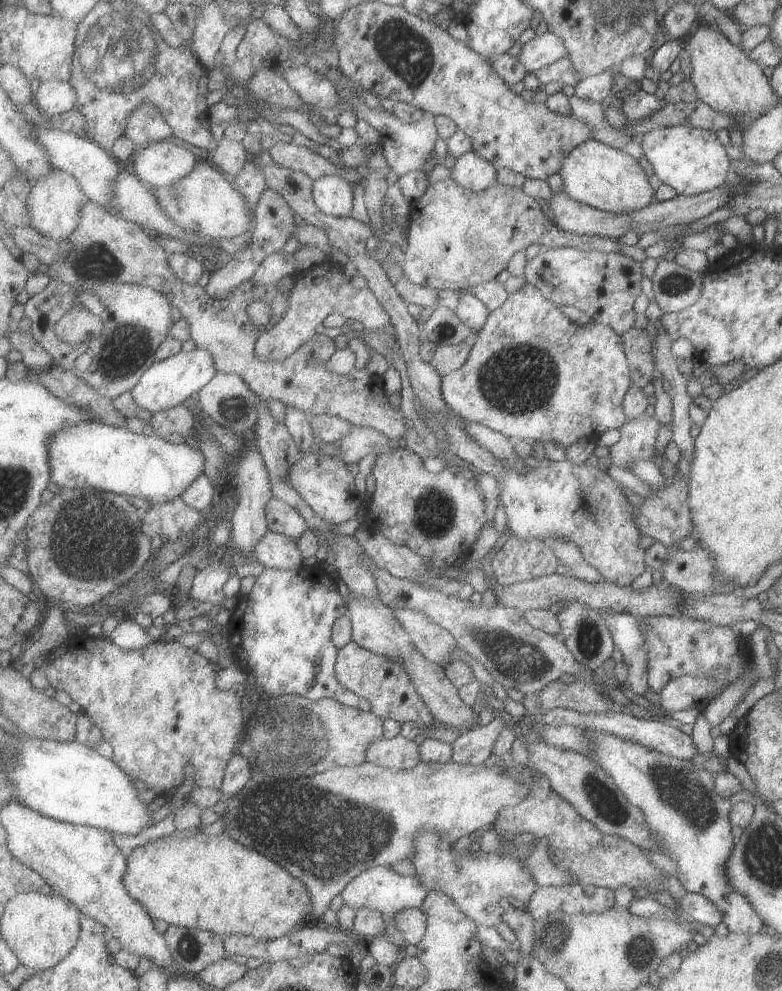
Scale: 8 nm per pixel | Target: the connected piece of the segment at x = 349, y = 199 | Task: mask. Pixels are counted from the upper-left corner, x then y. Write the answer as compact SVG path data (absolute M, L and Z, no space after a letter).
M326 175L316 180L314 198L324 214L335 217L354 214L354 188L341 175Z

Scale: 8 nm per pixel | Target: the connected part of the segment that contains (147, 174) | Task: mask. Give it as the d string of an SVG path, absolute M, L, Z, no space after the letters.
M160 140L142 147L129 166L153 189L184 180L198 166L198 156L172 140Z

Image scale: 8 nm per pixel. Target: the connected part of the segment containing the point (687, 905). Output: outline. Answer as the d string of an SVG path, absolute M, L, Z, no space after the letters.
M687 892L676 903L681 915L687 921L697 921L716 927L722 922L720 910L704 895Z

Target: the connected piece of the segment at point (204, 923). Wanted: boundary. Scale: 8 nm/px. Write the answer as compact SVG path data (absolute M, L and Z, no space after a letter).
M201 831L188 838L172 834L150 841L130 854L125 883L155 919L165 920L170 925L208 930L224 937L246 934L260 940L276 940L313 920L310 910L315 908L313 894L305 882L292 876L272 858L246 848L226 833L212 835Z

